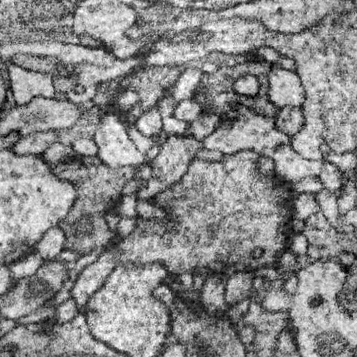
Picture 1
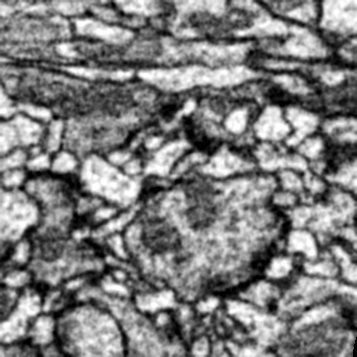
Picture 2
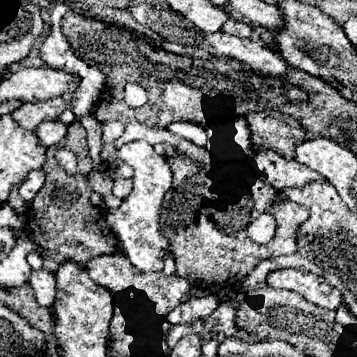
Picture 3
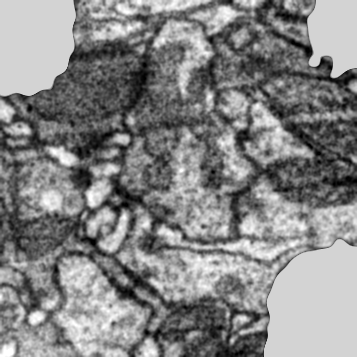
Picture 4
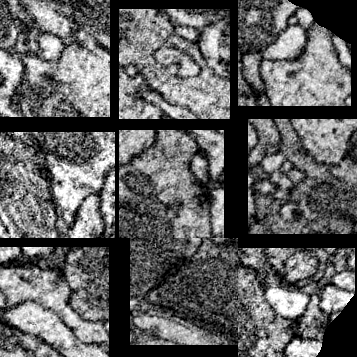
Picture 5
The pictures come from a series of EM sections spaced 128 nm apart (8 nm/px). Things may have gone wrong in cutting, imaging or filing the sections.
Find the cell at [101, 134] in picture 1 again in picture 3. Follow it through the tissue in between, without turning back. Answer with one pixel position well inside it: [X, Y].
[137, 223]

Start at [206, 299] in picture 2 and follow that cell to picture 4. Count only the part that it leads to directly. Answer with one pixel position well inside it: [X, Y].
[193, 337]

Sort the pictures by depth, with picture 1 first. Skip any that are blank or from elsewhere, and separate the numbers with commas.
1, 2, 3, 4, 5

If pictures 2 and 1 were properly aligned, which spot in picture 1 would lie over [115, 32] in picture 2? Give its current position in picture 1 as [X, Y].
[117, 11]

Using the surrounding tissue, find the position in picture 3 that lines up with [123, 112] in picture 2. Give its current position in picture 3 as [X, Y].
[186, 95]

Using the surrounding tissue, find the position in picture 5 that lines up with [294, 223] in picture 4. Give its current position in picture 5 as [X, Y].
[81, 77]

